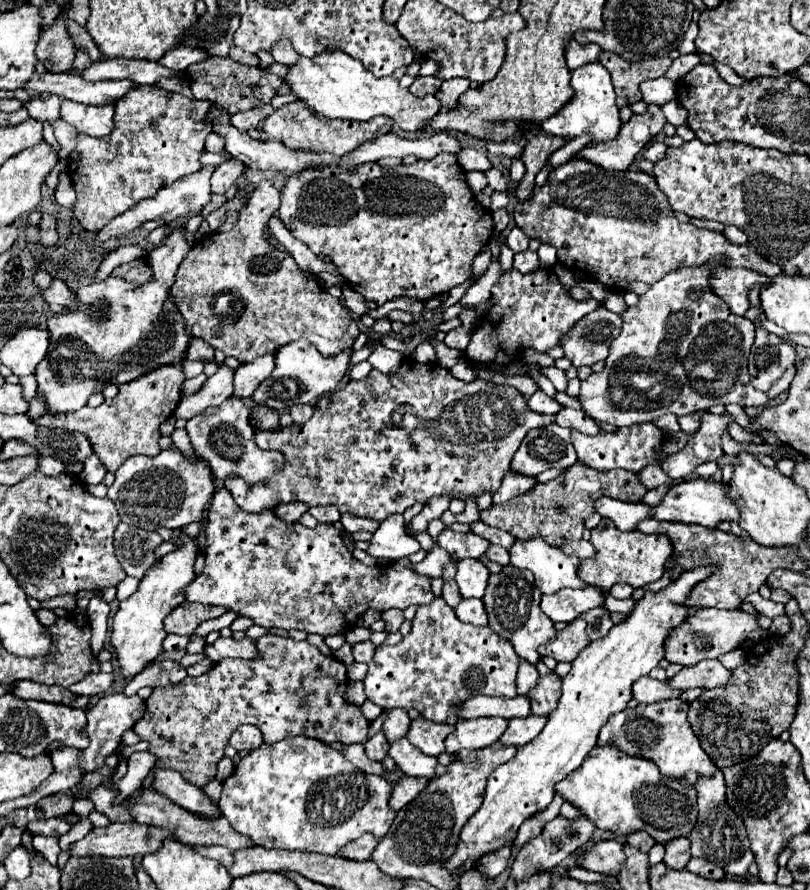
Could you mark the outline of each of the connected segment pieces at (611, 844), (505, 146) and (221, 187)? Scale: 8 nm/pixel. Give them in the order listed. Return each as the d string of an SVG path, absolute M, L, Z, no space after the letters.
M601 840L585 848L579 866L599 874L617 874L623 866L623 844L617 840Z
M521 136L519 140L503 140L503 142L487 142L487 152L495 156L507 156L507 158L519 158L523 148L527 144L527 138Z
M235 158L223 162L211 176L211 190L217 194L225 194L227 188L233 182L237 182L239 174L243 174L243 170L245 170L245 166L239 164L239 160L235 160Z

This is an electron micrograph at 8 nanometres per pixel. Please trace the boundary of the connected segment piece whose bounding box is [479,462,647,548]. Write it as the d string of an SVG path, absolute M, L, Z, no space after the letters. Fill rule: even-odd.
M573 464L567 472L547 484L537 484L529 492L509 500L507 504L493 504L489 510L479 510L479 520L509 532L515 538L541 536L551 546L561 546L565 542L579 540L585 530L585 518L595 512L593 504L601 496L611 496L617 500L639 502L647 492L633 472L595 472L593 468L583 468L583 464ZM561 480L561 482L557 482Z

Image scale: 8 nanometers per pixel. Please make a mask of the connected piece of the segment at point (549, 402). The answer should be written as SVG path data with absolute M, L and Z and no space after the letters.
M535 392L529 400L527 400L529 408L539 412L539 414L555 414L561 410L561 404L557 404L553 398L549 398L545 392Z

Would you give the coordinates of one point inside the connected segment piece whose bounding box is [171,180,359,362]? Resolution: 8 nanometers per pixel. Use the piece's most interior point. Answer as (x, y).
(243, 296)

